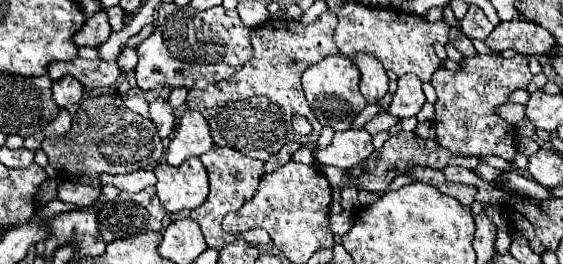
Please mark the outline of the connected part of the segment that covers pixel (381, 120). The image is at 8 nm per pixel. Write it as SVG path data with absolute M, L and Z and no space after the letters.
M380 112L380 114L376 114L372 120L368 120L364 128L370 132L370 136L376 136L378 132L388 130L390 126L396 126L396 124L398 124L398 118L394 118L394 116L388 114L388 112Z

